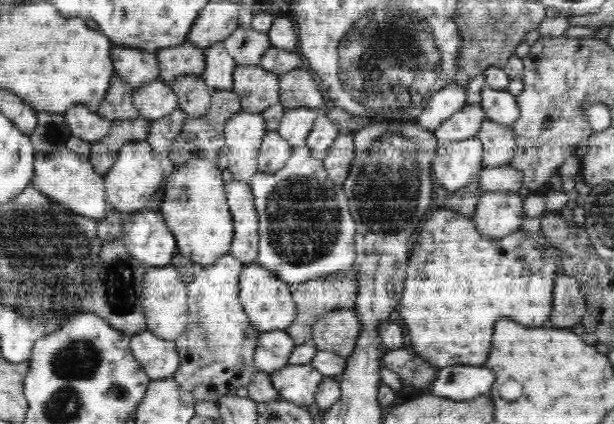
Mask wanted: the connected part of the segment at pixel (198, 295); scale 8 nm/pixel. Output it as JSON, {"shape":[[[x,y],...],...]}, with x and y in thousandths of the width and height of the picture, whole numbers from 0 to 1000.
{"shape":[[[375,597],[362,601],[342,630],[331,630],[318,646],[316,660],[305,670],[308,759],[303,778],[285,800],[293,863],[283,887],[287,901],[314,929],[316,943],[347,943],[368,932],[384,932],[388,915],[404,913],[414,884],[422,877],[412,840],[423,807],[425,783],[414,774],[389,698],[393,637],[399,625]]]}

